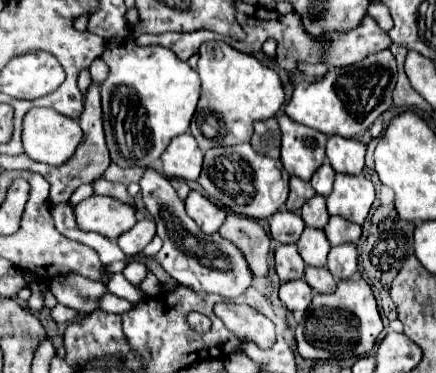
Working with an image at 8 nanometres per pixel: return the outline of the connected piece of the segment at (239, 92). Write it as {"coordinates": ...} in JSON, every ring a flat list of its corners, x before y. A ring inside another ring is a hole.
{"coordinates":[[211,40,201,44,197,74,203,82,197,108,211,110,221,116,225,126,225,134,221,136,223,146,249,142,253,134,253,122,275,116,285,100,285,92,275,70,261,64,255,56,235,50,223,40]]}

